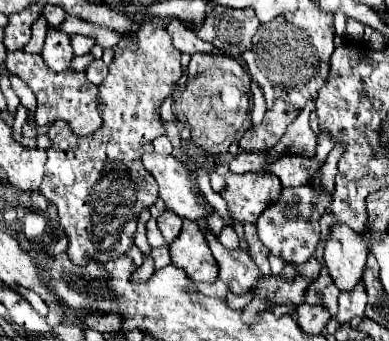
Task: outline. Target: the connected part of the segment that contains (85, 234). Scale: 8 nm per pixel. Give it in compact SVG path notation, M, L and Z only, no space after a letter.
M153 23L141 25L135 37L121 39L113 47L113 51L115 57L109 65L109 73L99 87L103 127L87 137L77 137L69 131L69 125L65 125L65 121L55 121L47 131L51 147L47 149L49 159L39 189L51 203L57 205L59 225L65 229L65 235L69 239L67 255L79 267L85 265L85 257L93 257L97 261L121 257L133 245L139 213L157 201L157 183L143 167L141 155L143 151L153 151L151 141L165 133L159 121L159 107L171 93L173 83L181 77L181 53L173 47L169 33L163 27L155 27Z

